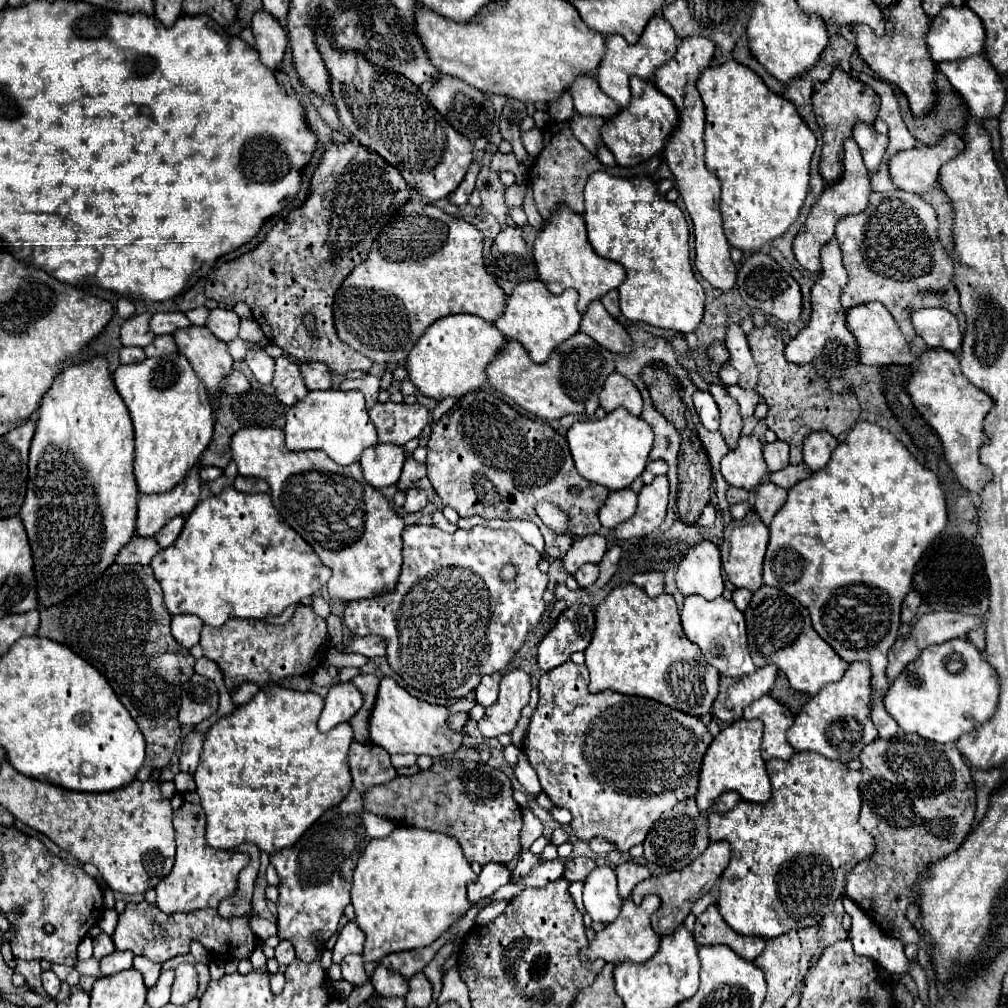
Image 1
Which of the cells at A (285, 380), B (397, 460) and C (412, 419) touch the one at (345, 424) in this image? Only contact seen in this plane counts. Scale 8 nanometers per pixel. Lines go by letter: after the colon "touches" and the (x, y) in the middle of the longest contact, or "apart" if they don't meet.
A: touches (299, 400)
B: touches (364, 449)
C: touches (372, 425)

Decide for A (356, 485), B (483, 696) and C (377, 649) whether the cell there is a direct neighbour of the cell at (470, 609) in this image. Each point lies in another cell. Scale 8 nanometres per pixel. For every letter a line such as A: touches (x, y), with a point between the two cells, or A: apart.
A: touches (397, 578)
B: touches (487, 674)
C: touches (375, 635)

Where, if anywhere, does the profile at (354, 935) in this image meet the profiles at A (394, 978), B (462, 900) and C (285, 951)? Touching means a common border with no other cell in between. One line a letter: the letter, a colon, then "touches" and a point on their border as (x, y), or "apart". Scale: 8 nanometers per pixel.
A: apart
B: touches (363, 935)
C: apart

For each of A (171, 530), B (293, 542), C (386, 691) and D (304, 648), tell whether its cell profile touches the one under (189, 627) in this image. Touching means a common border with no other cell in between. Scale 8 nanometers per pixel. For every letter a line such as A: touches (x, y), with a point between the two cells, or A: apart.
A: apart
B: touches (192, 614)
C: apart
D: touches (200, 633)

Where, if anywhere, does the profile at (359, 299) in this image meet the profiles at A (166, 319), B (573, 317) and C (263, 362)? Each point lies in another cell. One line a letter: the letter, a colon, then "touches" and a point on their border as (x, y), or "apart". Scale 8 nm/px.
A: apart
B: touches (502, 311)
C: apart

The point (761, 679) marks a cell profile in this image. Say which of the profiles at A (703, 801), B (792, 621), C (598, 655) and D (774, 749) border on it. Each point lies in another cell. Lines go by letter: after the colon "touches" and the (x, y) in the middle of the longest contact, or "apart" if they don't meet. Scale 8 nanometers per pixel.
A: touches (735, 720)
B: touches (770, 663)
C: touches (717, 694)
D: touches (753, 701)

